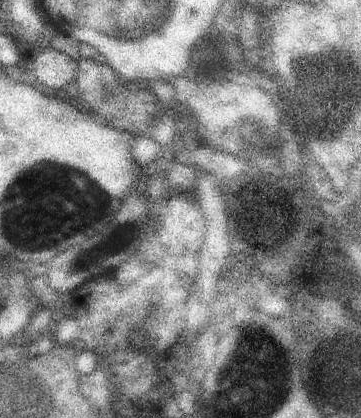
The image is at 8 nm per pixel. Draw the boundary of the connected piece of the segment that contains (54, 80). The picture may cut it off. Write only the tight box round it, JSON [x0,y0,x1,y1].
[28,46,78,90]

